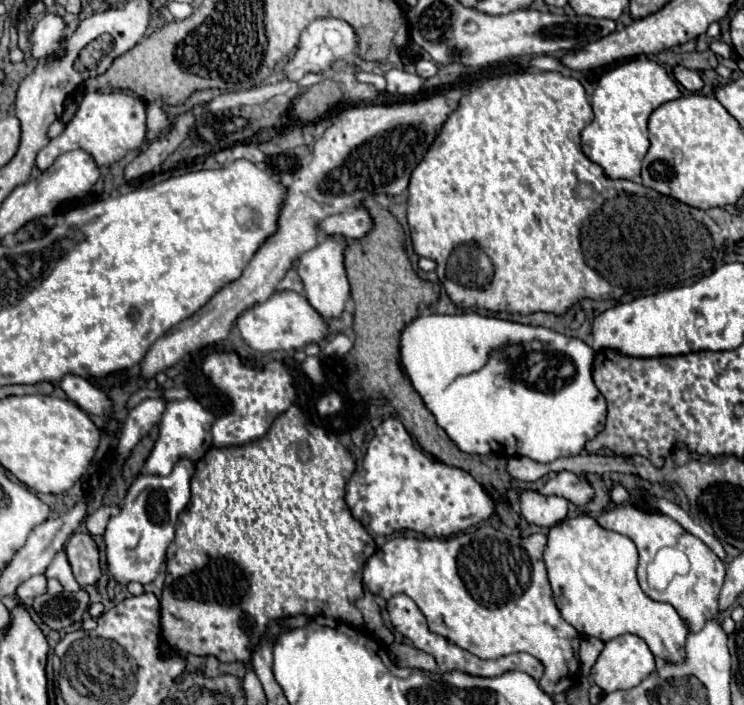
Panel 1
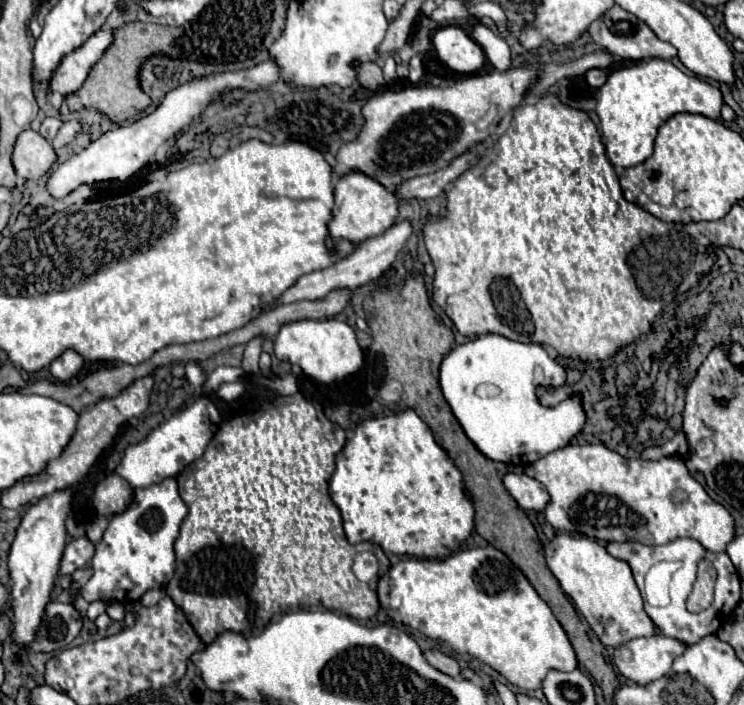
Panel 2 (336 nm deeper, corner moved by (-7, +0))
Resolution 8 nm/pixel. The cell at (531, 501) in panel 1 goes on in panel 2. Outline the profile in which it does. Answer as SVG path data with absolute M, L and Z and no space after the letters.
M512 472L506 474L504 486L512 494L512 498L518 502L518 506L524 510L542 512L542 508L546 508L546 500L550 500L546 488L542 488L538 480L526 474L512 474Z

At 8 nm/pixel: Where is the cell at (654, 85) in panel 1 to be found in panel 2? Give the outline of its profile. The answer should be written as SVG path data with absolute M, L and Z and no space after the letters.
M652 58L652 60L642 60L634 66L626 66L626 68L618 68L614 70L606 84L596 92L596 114L600 118L599 130L606 138L606 154L608 160L614 166L636 166L640 162L644 162L650 154L652 154L652 146L654 146L654 138L658 132L658 126L664 124L670 116L678 114L678 112L690 112L690 114L702 114L706 118L712 120L720 120L720 108L724 104L722 92L708 84L706 80L698 78L698 76L688 76L682 70L678 70L670 60L662 60L662 58Z

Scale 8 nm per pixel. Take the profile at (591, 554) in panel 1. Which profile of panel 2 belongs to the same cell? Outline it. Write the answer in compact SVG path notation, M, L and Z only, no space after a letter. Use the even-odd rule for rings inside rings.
M558 534L546 546L546 562L562 590L574 600L578 612L588 620L604 646L620 646L632 638L652 636L654 622L642 608L642 596L634 584L630 566L606 552L602 544L586 536ZM602 626L602 632L600 632Z

